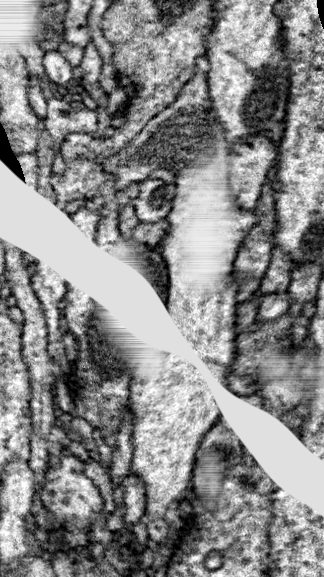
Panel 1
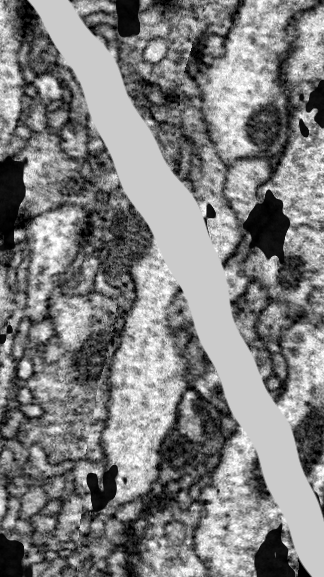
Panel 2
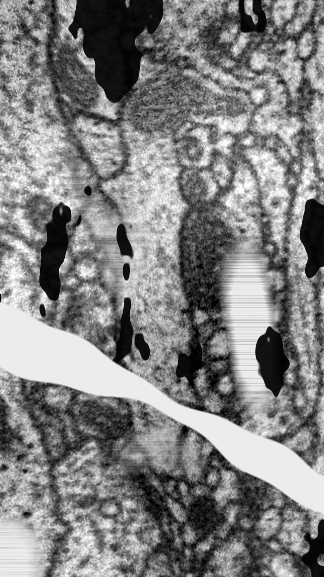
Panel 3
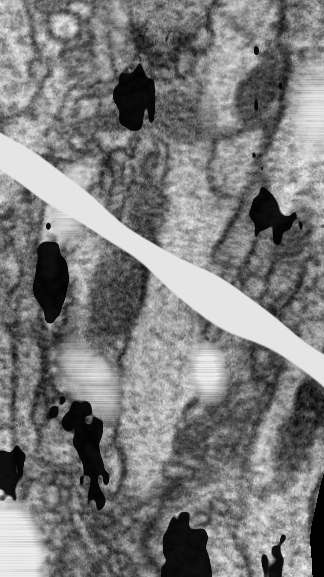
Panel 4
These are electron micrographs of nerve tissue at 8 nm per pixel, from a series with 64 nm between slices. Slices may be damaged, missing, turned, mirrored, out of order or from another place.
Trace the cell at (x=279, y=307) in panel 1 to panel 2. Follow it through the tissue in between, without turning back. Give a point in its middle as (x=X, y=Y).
(x=244, y=327)

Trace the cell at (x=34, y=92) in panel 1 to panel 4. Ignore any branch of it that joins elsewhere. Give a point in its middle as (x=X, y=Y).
(x=39, y=69)

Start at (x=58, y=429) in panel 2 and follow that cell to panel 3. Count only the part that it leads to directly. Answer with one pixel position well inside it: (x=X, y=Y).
(x=216, y=249)

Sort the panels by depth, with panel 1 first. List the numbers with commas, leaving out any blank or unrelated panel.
1, 3, 4, 2

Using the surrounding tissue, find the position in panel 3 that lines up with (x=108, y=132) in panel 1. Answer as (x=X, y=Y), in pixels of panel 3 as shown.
(x=237, y=72)

